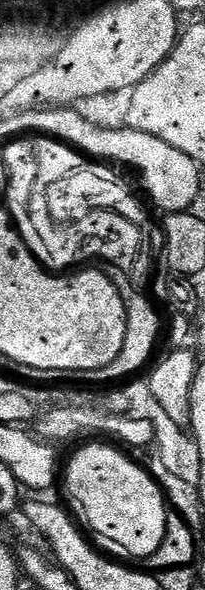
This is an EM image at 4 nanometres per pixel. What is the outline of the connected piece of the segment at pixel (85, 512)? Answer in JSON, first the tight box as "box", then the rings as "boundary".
{"box":[65,445,171,563],"boundary":[[[109,445],[83,446],[65,469],[65,485],[78,505],[76,516],[85,520],[84,528],[109,541],[103,548],[104,552],[117,559],[134,557],[137,563],[141,563],[159,551],[171,509],[160,485],[136,460],[128,461],[120,453],[122,450],[117,449]]]}

